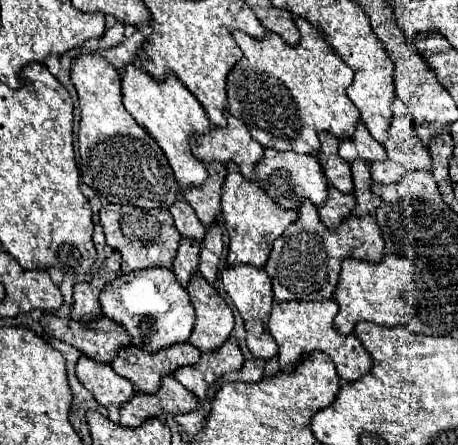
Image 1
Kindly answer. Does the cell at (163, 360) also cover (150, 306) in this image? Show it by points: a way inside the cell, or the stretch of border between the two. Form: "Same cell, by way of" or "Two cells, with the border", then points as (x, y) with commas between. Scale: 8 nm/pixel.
Two cells, with the border (131, 344), (139, 347), (142, 351), (157, 353), (166, 347), (188, 342)

